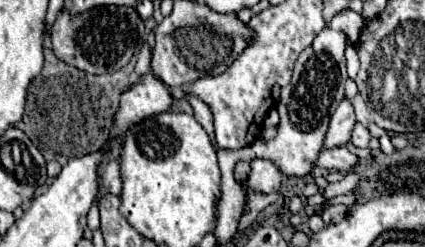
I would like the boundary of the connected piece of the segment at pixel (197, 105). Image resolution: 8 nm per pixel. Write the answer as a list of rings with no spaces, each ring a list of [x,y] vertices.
[[[180,91],[178,93],[180,97],[184,97],[192,107],[194,107],[194,117],[196,117],[196,121],[206,129],[206,133],[212,137],[212,143],[216,145],[216,141],[214,141],[214,125],[212,125],[212,113],[210,113],[210,107],[206,105],[206,103],[202,103],[202,101],[198,101],[198,97],[190,97],[186,91]]]

